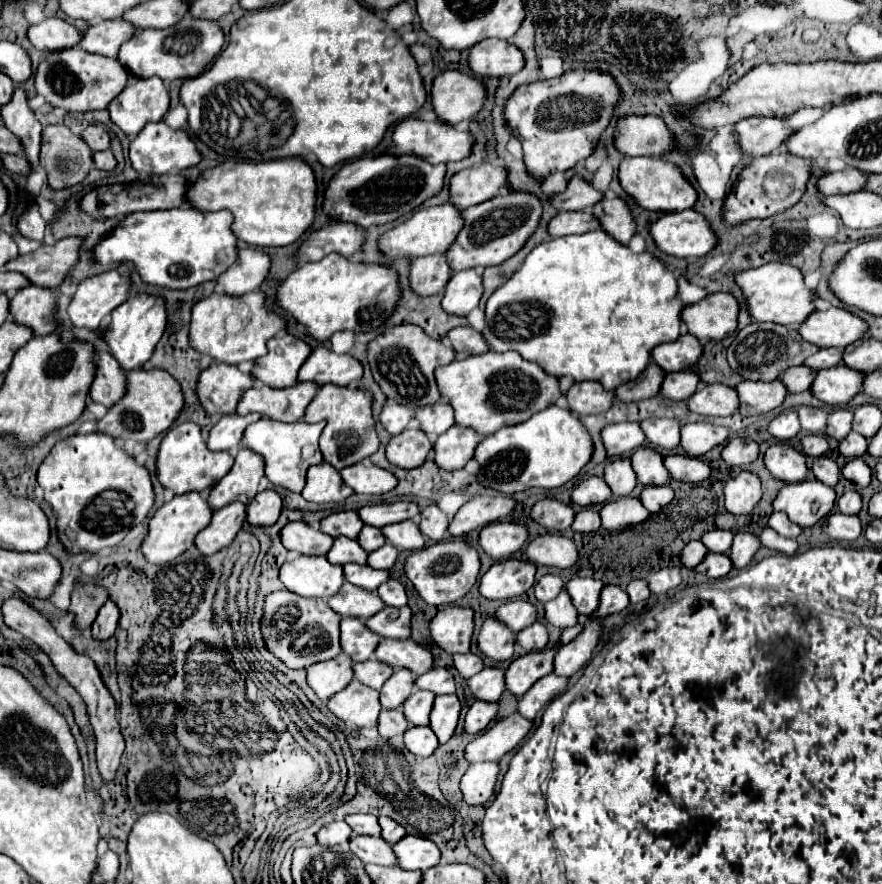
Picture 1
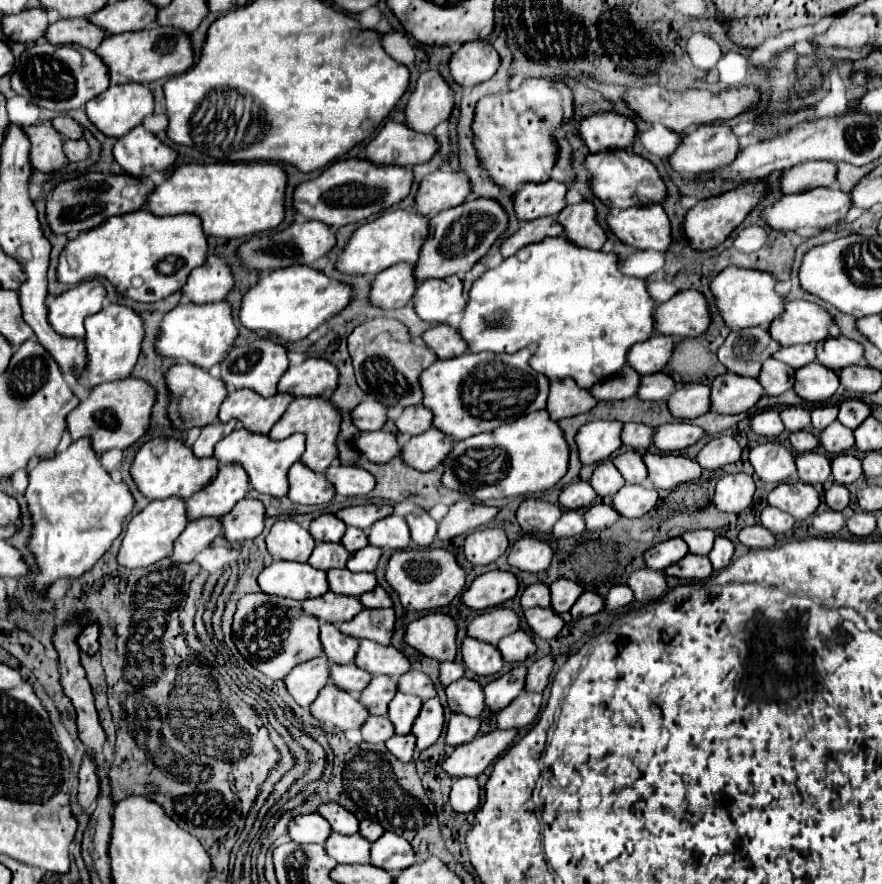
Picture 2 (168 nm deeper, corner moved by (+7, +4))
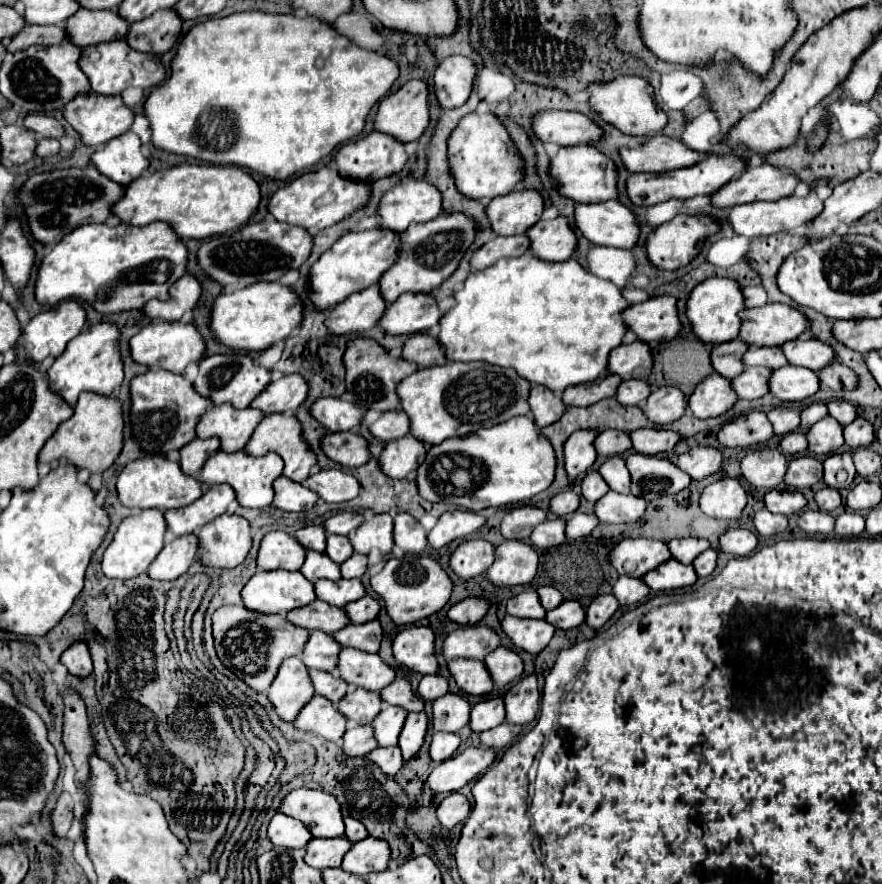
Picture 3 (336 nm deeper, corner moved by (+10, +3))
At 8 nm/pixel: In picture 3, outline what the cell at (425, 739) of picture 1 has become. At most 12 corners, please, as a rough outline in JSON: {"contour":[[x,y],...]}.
{"contour":[[379,746],[369,758],[395,776],[403,766],[399,746]]}

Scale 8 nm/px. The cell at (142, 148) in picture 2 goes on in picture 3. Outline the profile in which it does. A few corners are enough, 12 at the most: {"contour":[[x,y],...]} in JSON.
{"contour":[[125,132],[97,148],[91,162],[123,186],[149,168],[141,140]]}

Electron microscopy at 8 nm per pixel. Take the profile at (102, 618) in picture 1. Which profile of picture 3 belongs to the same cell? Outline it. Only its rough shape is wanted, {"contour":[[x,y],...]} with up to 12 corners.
{"contour":[[81,640],[63,652],[61,662],[71,674],[93,672],[89,646]]}

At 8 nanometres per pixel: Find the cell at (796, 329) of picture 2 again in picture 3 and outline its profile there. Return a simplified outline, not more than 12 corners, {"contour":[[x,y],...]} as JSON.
{"contour":[[787,304],[741,314],[749,346],[783,346],[811,330]]}

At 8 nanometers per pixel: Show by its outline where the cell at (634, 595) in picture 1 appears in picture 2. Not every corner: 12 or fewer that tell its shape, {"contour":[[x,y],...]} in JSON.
{"contour":[[616,585],[604,595],[604,609],[626,607],[632,601],[628,585]]}

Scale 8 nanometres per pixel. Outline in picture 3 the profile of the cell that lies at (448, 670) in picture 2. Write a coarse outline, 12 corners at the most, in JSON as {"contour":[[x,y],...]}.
{"contour":[[443,674],[421,678],[417,692],[425,700],[435,700],[449,692]]}

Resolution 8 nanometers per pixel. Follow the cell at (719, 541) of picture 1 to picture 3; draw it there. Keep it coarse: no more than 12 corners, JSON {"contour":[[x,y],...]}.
{"contour":[[703,538],[669,542],[673,558],[691,564],[711,544]]}

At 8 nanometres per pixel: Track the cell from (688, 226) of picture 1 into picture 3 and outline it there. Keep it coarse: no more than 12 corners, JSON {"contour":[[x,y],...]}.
{"contour":[[617,200],[575,206],[597,246],[635,248],[635,212]]}

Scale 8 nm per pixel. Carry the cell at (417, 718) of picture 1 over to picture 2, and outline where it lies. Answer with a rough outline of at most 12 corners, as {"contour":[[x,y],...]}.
{"contour":[[396,693],[388,707],[396,735],[410,733],[418,697]]}

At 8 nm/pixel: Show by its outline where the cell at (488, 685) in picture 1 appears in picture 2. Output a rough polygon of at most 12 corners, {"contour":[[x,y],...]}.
{"contour":[[462,677],[448,685],[452,711],[480,717],[484,693],[478,681]]}

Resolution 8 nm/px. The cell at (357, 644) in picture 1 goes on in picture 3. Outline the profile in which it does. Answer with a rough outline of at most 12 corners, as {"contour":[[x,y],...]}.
{"contour":[[313,630],[303,650],[309,668],[335,674],[341,646]]}

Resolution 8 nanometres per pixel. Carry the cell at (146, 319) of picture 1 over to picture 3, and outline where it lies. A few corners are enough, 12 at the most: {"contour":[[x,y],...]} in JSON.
{"contour":[[91,324],[47,370],[71,406],[123,382],[119,326]]}

